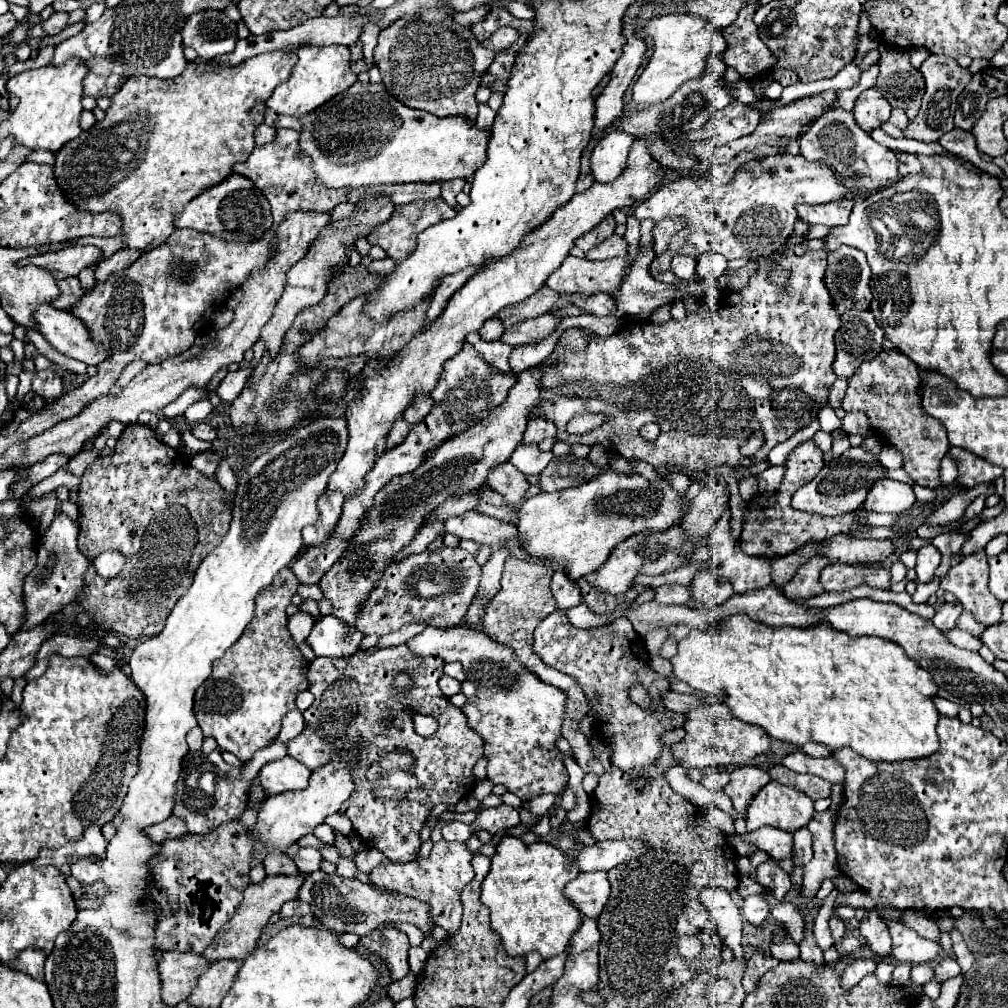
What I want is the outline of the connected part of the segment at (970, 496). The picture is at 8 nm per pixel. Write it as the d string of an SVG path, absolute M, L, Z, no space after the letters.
M978 484L978 486L970 488L966 494L956 494L956 496L952 496L946 504L942 504L940 508L936 508L936 510L928 516L926 524L928 524L928 526L948 526L948 524L960 520L960 518L964 516L966 506L968 506L976 496L980 496L980 494L986 494L986 496L988 496L988 494L994 494L994 484Z

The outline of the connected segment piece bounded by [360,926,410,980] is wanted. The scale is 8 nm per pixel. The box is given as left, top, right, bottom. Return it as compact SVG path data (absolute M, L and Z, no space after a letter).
M380 926L368 936L360 938L360 946L366 946L370 952L376 952L390 968L392 980L404 978L410 972L408 966L408 938L404 932L392 926Z

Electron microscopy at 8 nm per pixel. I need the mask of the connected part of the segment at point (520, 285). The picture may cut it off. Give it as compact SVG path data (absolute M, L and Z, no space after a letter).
M636 138L630 150L630 160L626 170L610 184L594 182L586 192L574 194L574 198L560 206L552 218L548 218L538 230L532 230L526 238L522 238L522 246L514 254L508 254L508 258L498 258L498 262L490 262L490 266L482 266L460 290L452 294L442 314L426 324L422 332L418 332L406 346L404 352L400 352L400 358L392 362L392 366L386 370L386 374L380 374L376 378L362 376L362 382L366 386L362 398L358 402L350 402L346 410L346 422L348 422L348 446L338 462L336 472L330 476L328 490L330 492L342 492L344 496L352 496L352 492L364 488L364 476L374 466L374 446L376 442L386 436L394 424L394 420L406 410L406 406L414 400L414 394L418 392L432 392L436 386L436 380L442 372L442 366L446 360L450 360L462 344L466 342L466 336L470 332L478 332L482 324L496 316L504 306L516 304L532 296L542 284L546 284L546 278L562 264L562 260L568 256L568 250L574 246L576 238L598 226L608 214L612 214L616 208L624 210L640 200L644 200L656 186L658 186L658 170L660 162L654 160L652 152L648 150L648 142L644 138Z

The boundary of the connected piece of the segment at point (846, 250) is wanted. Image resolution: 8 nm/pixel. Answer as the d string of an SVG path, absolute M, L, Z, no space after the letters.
M842 246L830 252L824 282L830 290L834 310L838 310L840 316L846 310L868 310L872 302L872 292L868 288L870 268L866 254L860 250Z

